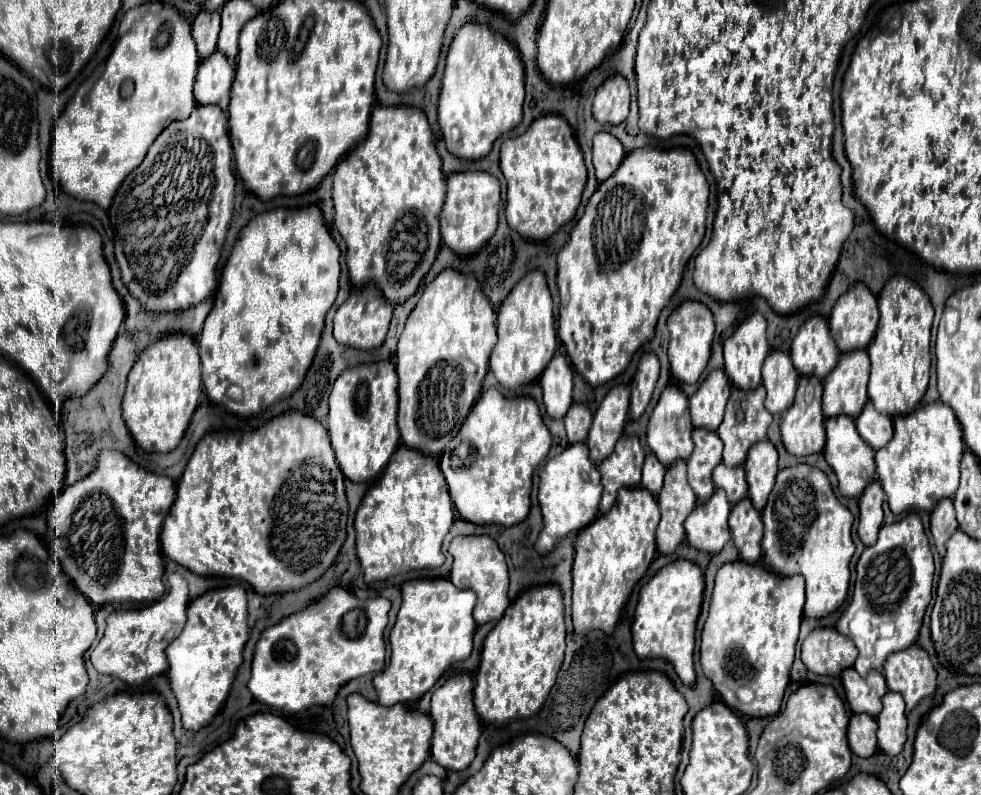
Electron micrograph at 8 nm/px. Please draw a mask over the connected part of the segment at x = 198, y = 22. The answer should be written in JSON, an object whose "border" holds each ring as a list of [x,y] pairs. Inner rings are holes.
{"border":[[[200,10],[192,22],[192,36],[198,48],[198,56],[204,60],[216,52],[216,40],[220,32],[220,10]]]}

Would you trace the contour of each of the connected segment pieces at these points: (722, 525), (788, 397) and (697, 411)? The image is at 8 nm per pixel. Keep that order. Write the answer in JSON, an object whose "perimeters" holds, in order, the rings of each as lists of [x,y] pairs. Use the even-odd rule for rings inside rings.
{"perimeters":[[[[716,488],[714,494],[706,502],[700,502],[684,522],[686,540],[690,546],[710,554],[720,552],[730,540],[728,514],[730,502],[724,490]]],[[[772,350],[764,360],[762,384],[766,388],[766,408],[770,414],[782,414],[792,404],[796,392],[798,372],[792,366],[790,354]]],[[[712,370],[696,394],[690,398],[690,416],[694,428],[708,428],[718,430],[722,418],[726,400],[730,396],[730,382],[724,374],[724,370]]]]}

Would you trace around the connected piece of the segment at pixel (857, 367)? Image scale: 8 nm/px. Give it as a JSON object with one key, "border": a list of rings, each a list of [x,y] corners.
{"border":[[[852,350],[840,354],[832,374],[824,380],[822,412],[826,418],[846,414],[856,418],[868,400],[866,384],[870,374],[870,358],[866,350]]]}

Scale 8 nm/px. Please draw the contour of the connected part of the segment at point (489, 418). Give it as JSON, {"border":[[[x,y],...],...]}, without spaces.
{"border":[[[496,388],[484,390],[460,434],[440,458],[440,468],[460,516],[472,524],[500,524],[506,528],[524,522],[530,512],[532,472],[548,456],[550,446],[552,434],[534,398],[504,398]]]}

